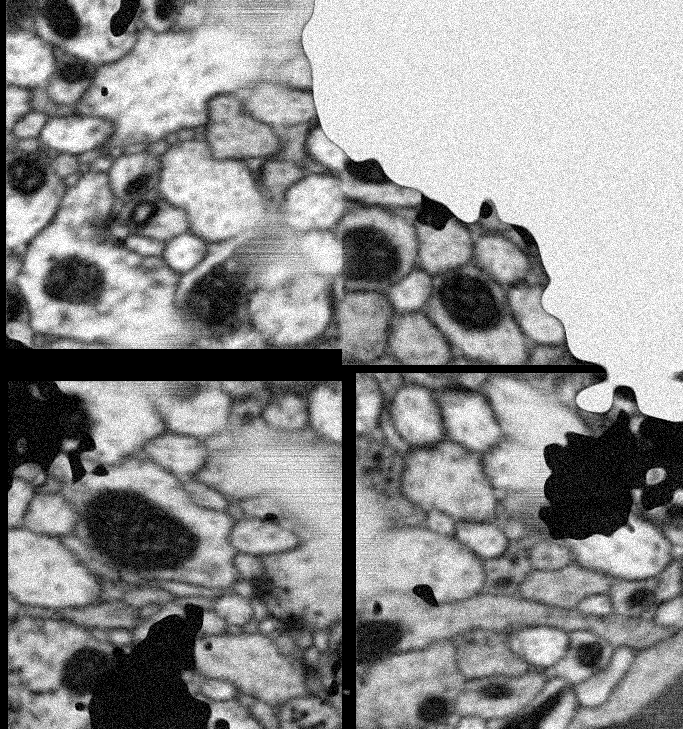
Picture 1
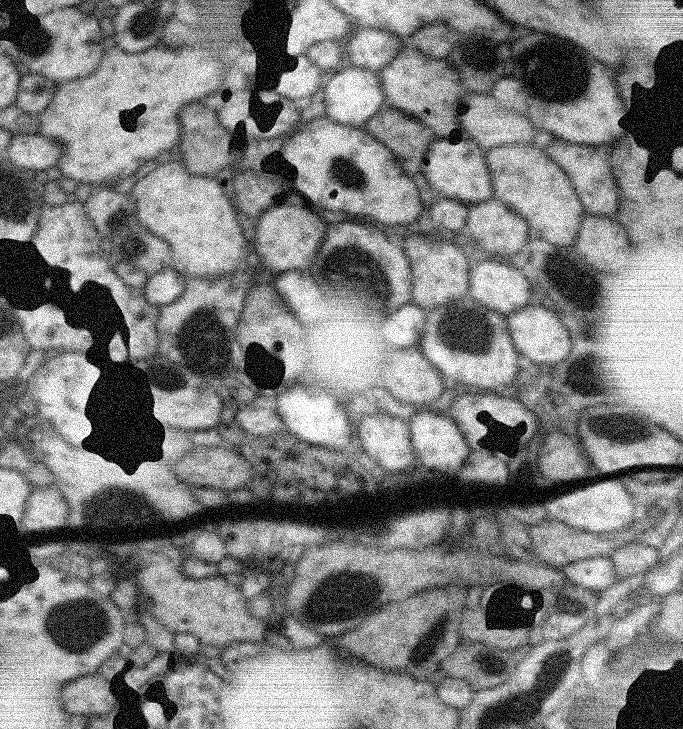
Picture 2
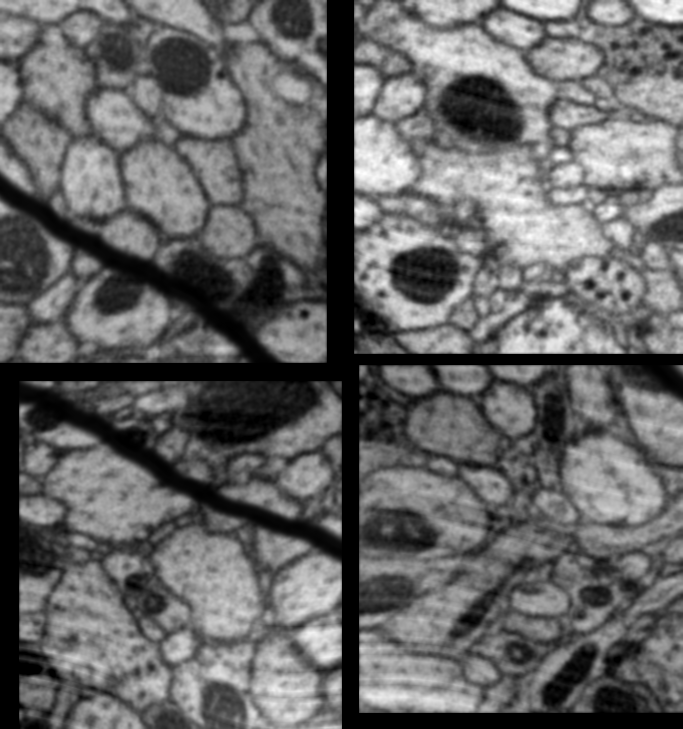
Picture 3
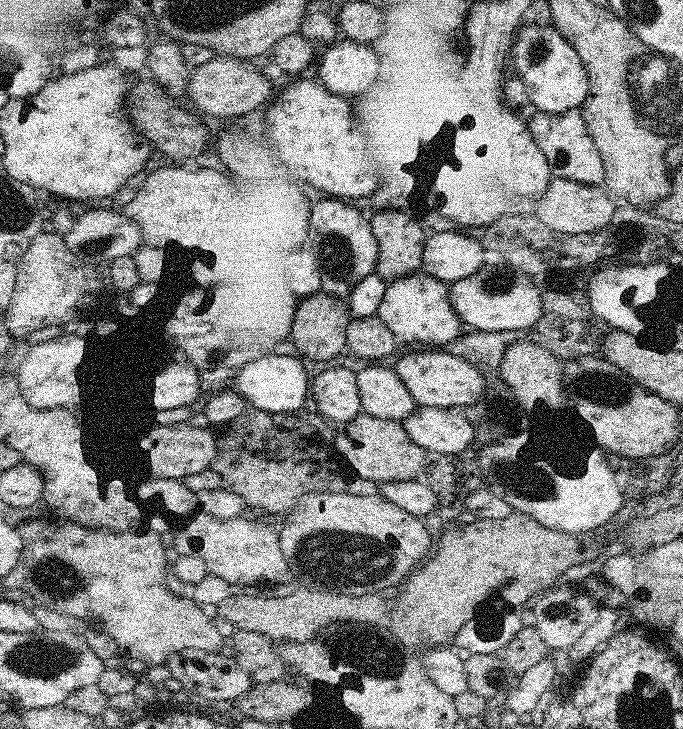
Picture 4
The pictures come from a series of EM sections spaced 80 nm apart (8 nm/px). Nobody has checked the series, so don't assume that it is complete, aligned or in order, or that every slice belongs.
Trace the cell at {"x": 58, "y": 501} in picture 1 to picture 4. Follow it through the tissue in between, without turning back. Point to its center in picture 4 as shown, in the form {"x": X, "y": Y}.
{"x": 20, "y": 486}

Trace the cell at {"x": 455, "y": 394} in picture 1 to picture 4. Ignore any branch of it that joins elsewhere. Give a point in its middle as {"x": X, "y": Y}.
{"x": 381, "y": 392}

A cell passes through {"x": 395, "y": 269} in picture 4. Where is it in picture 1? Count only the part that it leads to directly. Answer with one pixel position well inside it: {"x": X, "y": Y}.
{"x": 442, "y": 243}

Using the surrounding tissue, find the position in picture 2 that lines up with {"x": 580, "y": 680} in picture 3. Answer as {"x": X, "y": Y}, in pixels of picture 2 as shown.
{"x": 555, "y": 690}

